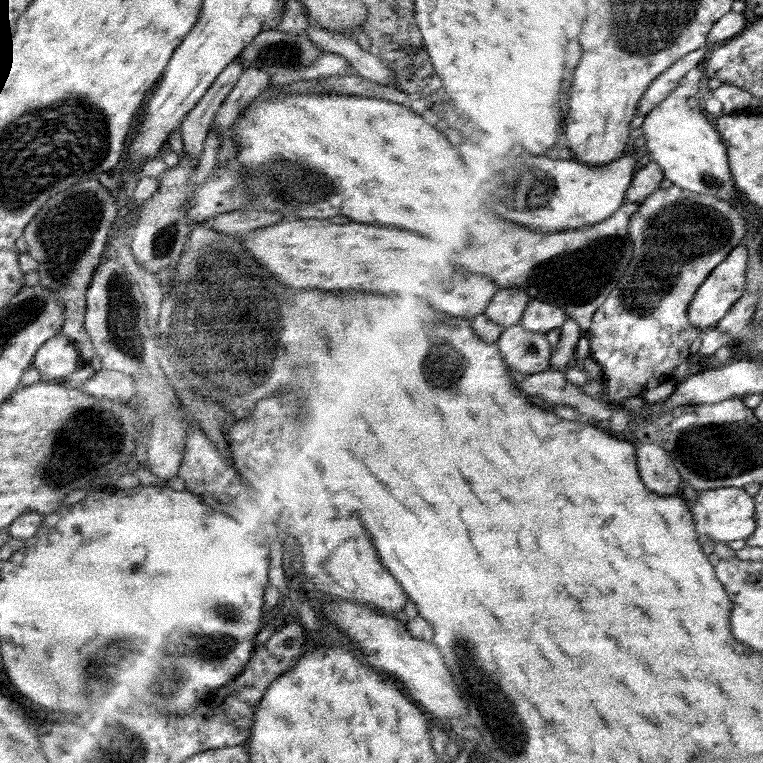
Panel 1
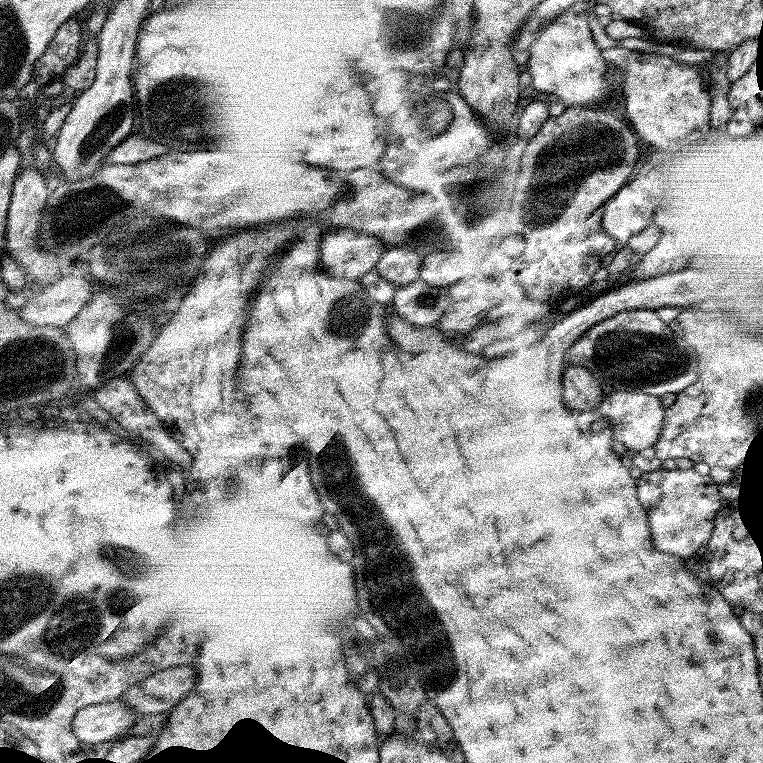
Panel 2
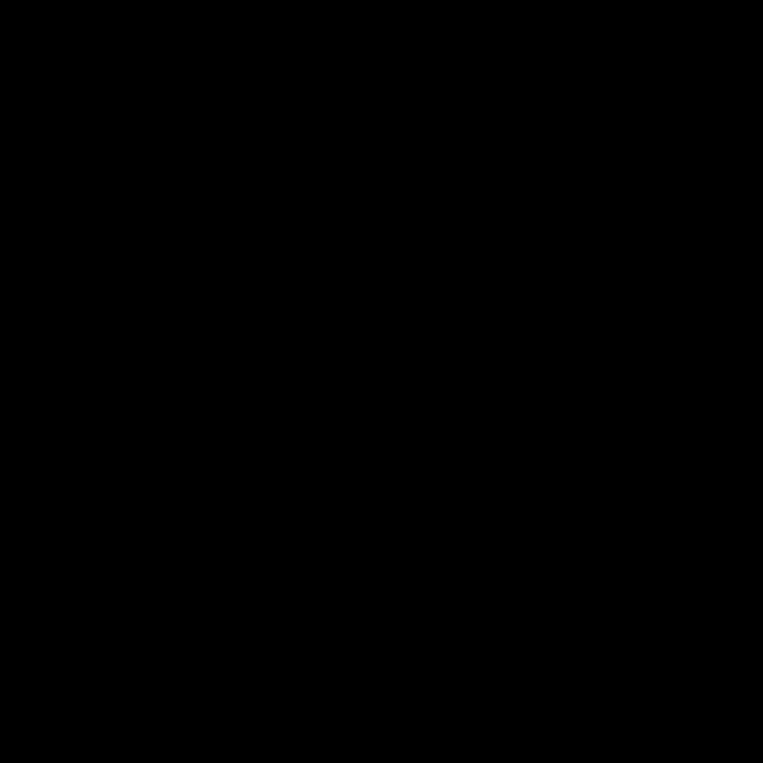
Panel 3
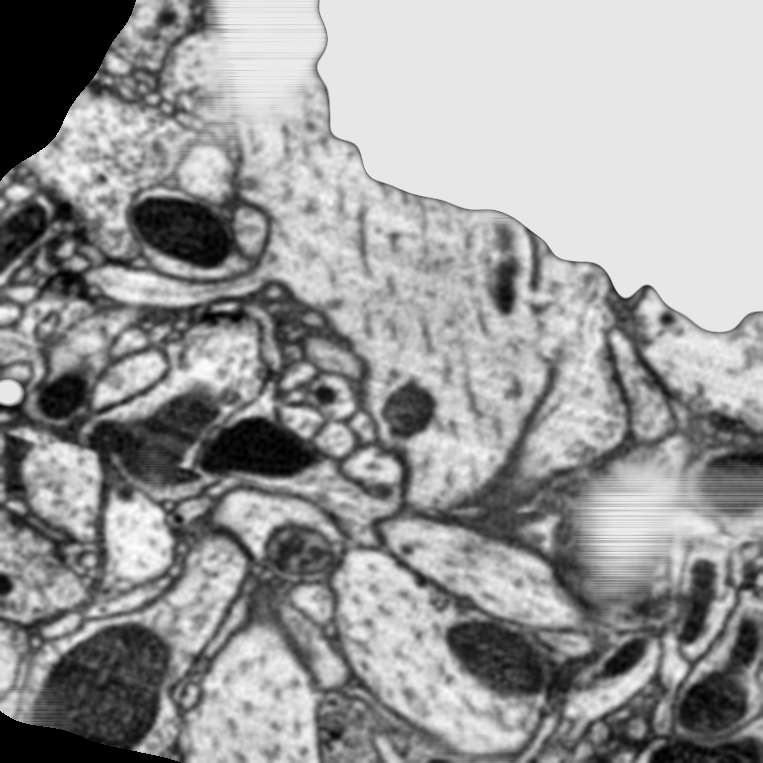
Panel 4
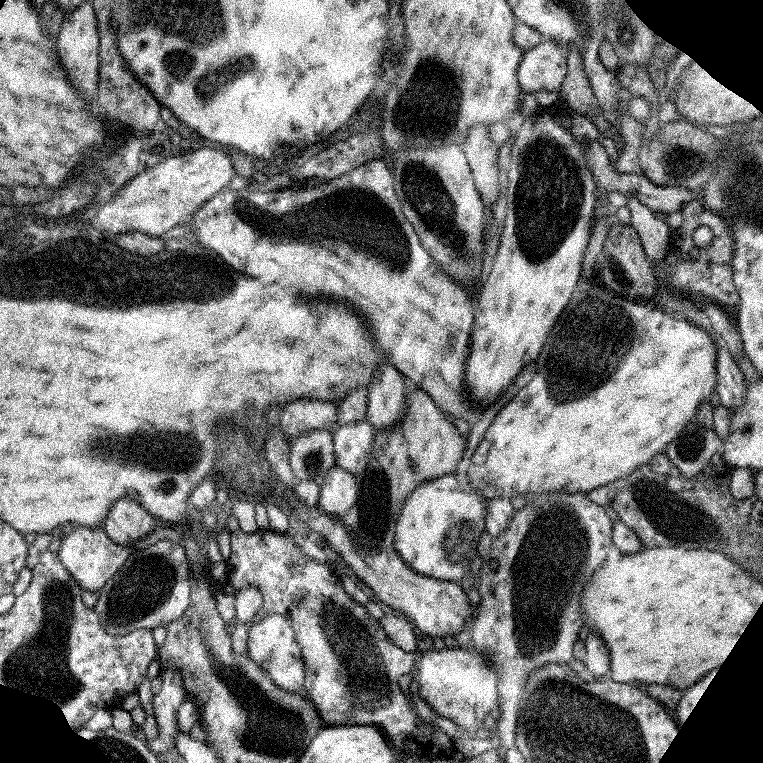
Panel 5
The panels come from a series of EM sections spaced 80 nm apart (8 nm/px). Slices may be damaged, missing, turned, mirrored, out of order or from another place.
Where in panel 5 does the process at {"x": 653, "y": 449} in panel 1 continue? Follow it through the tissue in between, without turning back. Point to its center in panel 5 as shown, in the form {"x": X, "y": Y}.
{"x": 127, "y": 522}

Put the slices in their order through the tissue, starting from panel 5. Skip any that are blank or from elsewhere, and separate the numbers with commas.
5, 2, 4, 1

